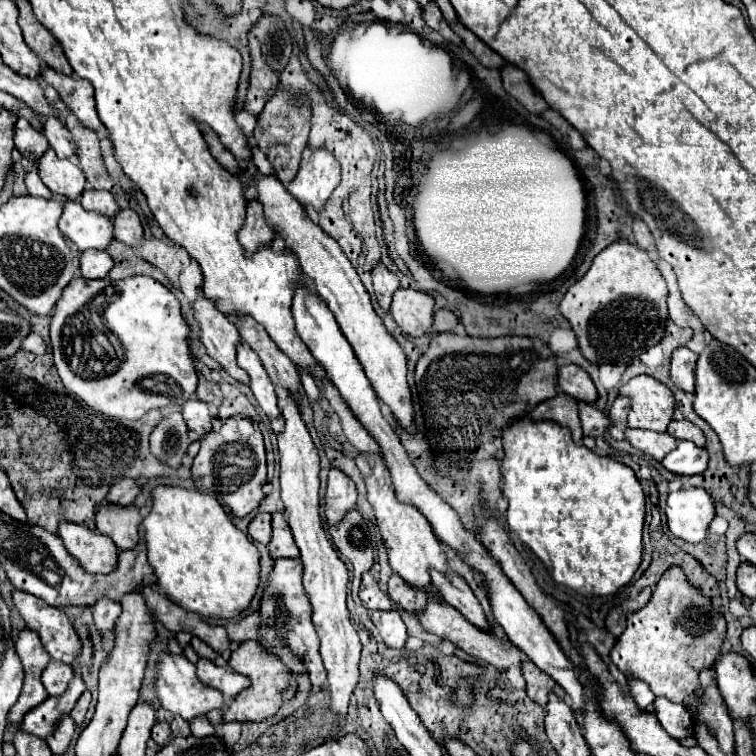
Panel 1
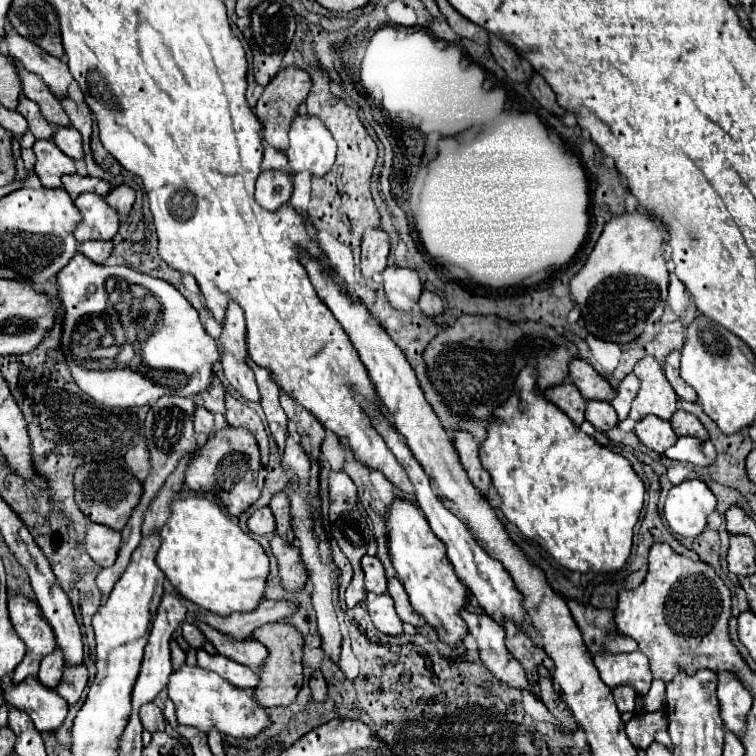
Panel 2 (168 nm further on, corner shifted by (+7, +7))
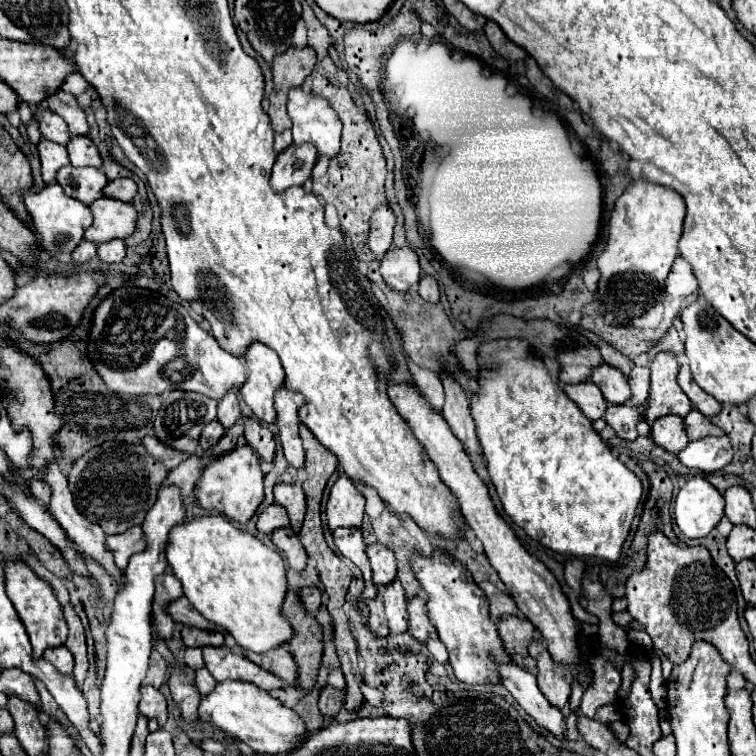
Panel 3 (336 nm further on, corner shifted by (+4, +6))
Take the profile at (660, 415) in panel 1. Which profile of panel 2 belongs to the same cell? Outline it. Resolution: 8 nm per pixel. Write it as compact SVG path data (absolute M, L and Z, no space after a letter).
M645 356L637 362L633 374L641 378L641 388L633 400L629 418L637 422L649 414L655 414L669 420L677 412L677 394L667 382L663 366L653 356Z

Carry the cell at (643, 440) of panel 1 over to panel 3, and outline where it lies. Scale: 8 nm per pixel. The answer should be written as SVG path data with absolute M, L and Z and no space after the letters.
M666 415L654 421L650 429L650 439L666 449L668 453L678 453L688 445L688 437L684 431L684 419L678 415Z

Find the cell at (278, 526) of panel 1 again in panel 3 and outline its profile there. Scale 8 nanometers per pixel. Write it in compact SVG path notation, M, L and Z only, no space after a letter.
M278 483L274 487L274 497L276 497L276 503L288 511L290 529L294 533L298 533L302 527L302 521L304 521L304 513L306 513L306 497L302 493L302 487Z

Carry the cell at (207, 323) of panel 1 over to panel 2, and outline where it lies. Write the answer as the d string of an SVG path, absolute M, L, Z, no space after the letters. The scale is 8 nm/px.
M229 304L223 332L221 332L221 364L229 384L249 402L259 402L259 388L255 384L253 370L249 368L247 330L243 310L237 304Z

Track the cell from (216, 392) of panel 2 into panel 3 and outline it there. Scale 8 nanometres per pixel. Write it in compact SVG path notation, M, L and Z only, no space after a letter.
M228 391L220 401L218 401L218 421L228 429L240 419L242 411L238 405L238 397L234 391Z

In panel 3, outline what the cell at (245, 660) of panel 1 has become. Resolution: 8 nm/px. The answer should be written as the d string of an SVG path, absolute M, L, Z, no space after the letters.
M290 589L284 599L282 617L290 621L290 627L294 631L292 639L288 639L284 647L292 651L296 667L298 667L296 687L308 693L316 683L316 675L320 667L320 655L322 655L320 625L300 607L300 601L294 589Z

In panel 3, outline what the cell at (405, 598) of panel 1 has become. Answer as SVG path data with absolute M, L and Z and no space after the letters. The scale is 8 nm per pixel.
M420 595L408 599L408 633L422 643L428 637L436 637L436 629L432 629L430 625L430 619L426 615L426 603Z

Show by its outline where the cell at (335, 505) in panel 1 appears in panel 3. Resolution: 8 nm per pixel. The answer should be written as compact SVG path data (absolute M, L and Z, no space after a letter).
M340 475L330 491L326 505L328 527L332 531L336 527L360 527L362 515L364 515L364 497L346 475Z

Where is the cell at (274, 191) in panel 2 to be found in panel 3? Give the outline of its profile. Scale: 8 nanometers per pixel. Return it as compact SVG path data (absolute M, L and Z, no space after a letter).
M290 145L290 149L280 153L270 177L274 193L284 193L292 185L304 185L304 181L310 177L316 159L318 155L312 145Z

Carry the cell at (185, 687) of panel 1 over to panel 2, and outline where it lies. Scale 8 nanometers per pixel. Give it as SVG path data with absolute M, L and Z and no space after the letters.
M183 666L181 670L169 676L169 698L175 702L177 720L185 726L195 726L201 732L211 732L211 728L219 730L221 734L233 738L255 738L259 732L269 728L269 716L265 708L255 700L255 694L243 688L233 686L225 678L215 672L203 670L199 666Z

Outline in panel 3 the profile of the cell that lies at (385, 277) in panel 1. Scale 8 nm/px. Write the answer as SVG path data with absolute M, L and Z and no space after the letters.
M380 205L370 219L368 247L376 259L382 259L392 245L392 229L394 229L394 213L388 205Z

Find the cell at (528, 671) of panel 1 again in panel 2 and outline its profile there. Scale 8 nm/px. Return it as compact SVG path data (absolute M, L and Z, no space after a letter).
M517 632L515 636L507 638L505 640L507 644L507 650L519 660L519 664L523 666L523 670L527 672L527 680L531 684L537 682L537 664L543 664L547 670L553 670L553 662L551 658L545 654L543 648L539 648L531 638L529 634L525 632Z

